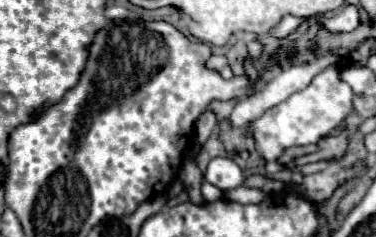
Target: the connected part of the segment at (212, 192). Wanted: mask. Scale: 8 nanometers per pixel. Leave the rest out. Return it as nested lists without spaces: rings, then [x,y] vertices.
[[[203,182],[203,184],[201,184],[201,194],[203,194],[205,202],[217,202],[217,200],[223,198],[223,192],[221,192],[217,186],[209,184],[209,182]]]

